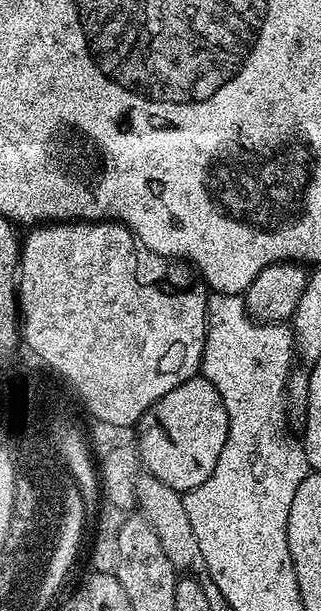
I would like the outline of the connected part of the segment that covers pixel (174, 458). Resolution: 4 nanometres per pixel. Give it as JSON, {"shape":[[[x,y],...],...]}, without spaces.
{"shape":[[[193,377],[175,387],[175,391],[167,391],[167,395],[155,402],[152,409],[137,422],[135,448],[140,464],[149,468],[146,469],[148,476],[167,483],[167,487],[184,495],[190,489],[199,487],[199,483],[215,471],[223,443],[227,443],[228,422],[227,407],[223,407],[219,391],[215,391],[206,377]]]}

